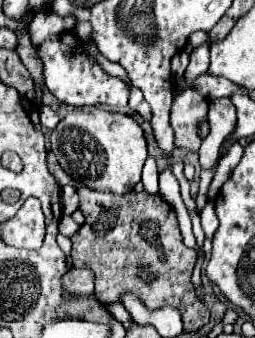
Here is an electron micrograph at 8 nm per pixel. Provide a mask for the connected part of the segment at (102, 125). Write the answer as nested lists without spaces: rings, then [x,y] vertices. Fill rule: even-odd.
[[[68,112],[52,130],[50,142],[58,164],[74,182],[92,190],[108,190],[112,194],[126,194],[140,182],[140,172],[148,156],[142,128],[132,116],[122,112]]]

